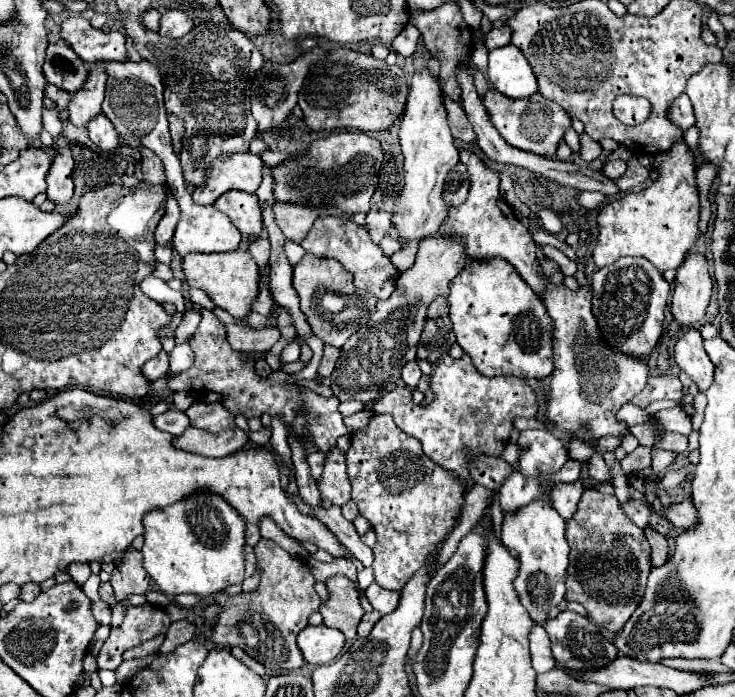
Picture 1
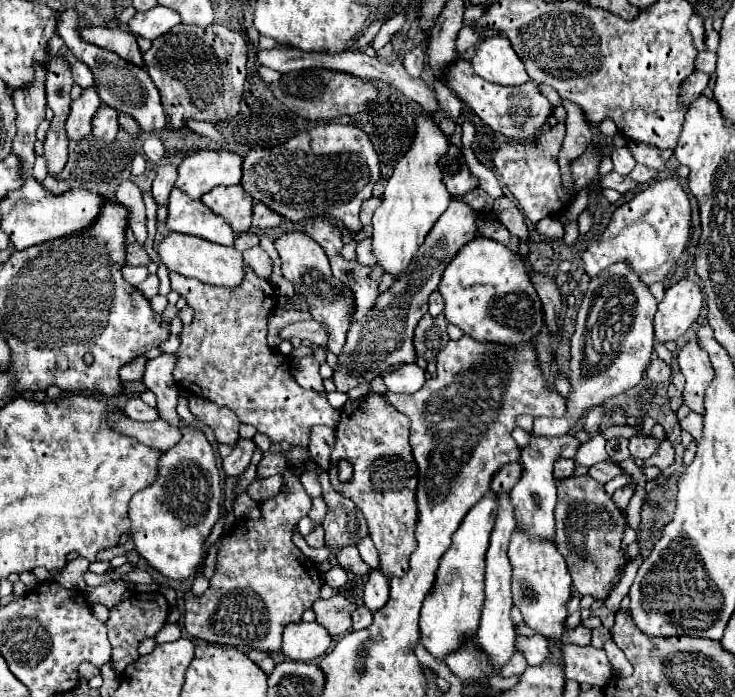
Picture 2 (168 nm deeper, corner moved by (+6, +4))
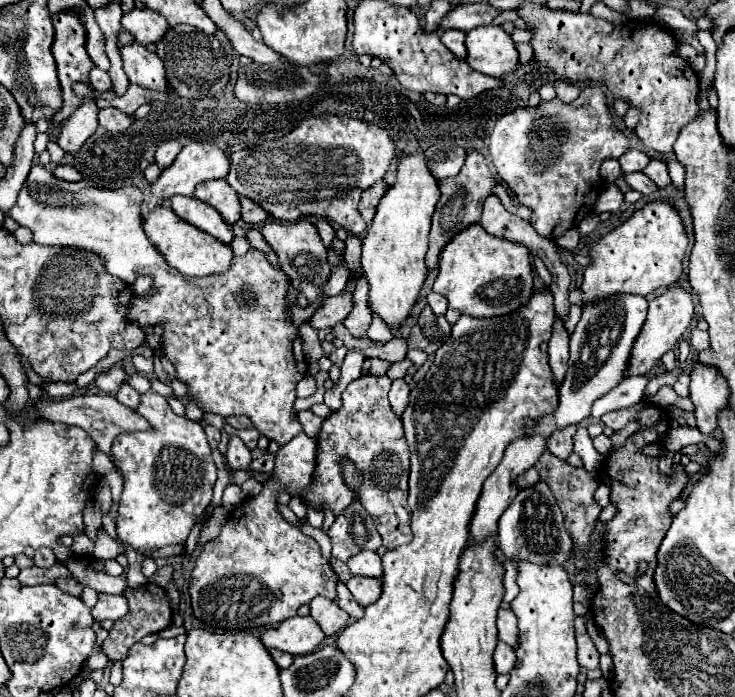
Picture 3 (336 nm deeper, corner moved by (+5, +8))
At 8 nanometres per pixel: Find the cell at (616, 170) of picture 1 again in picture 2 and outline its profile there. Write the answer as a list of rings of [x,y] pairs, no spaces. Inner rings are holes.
[[[617,148],[617,150],[613,150],[613,154],[611,154],[611,158],[613,158],[613,166],[615,166],[615,172],[619,172],[619,174],[629,174],[633,168],[635,168],[635,158],[631,156],[631,152],[629,152],[629,148]]]

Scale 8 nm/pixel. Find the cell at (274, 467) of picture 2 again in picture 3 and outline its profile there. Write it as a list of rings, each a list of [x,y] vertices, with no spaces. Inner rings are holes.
[[[230,436],[226,460],[234,470],[248,470],[252,456],[250,456],[250,450],[244,446],[244,442],[238,436]]]

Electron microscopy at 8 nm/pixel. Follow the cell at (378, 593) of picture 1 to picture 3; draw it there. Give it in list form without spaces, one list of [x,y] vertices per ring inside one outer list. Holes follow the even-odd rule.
[[[352,576],[346,582],[348,590],[352,592],[352,596],[356,598],[358,604],[368,606],[374,604],[380,598],[382,592],[382,580],[380,578],[364,578],[364,576]]]

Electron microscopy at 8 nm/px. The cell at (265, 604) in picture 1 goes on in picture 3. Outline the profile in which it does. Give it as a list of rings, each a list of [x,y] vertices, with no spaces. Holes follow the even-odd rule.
[[[300,432],[288,444],[280,446],[276,452],[274,474],[270,480],[264,482],[264,488],[258,496],[248,498],[240,508],[236,508],[228,522],[224,524],[218,538],[204,544],[196,566],[192,570],[190,580],[190,598],[192,598],[192,612],[194,616],[212,630],[220,632],[240,632],[240,630],[254,630],[270,624],[280,624],[286,618],[296,616],[298,606],[308,604],[314,596],[336,598],[336,582],[338,576],[330,568],[330,562],[322,558],[320,546],[314,538],[302,534],[296,526],[290,526],[284,516],[278,512],[278,494],[298,494],[300,490],[308,488],[310,474],[316,464],[316,442]]]

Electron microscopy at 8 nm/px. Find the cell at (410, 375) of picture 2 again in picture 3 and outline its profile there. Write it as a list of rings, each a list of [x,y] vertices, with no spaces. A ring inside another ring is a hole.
[[[404,378],[392,380],[392,388],[388,392],[388,398],[390,398],[392,410],[396,414],[402,414],[404,408],[408,406],[408,394],[410,394],[410,386],[408,386],[408,382]]]

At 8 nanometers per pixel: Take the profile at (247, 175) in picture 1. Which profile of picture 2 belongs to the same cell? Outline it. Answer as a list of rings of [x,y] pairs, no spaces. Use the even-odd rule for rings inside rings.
[[[197,150],[179,164],[177,172],[179,176],[175,180],[175,188],[199,200],[205,192],[219,184],[239,184],[241,156],[219,150]]]

